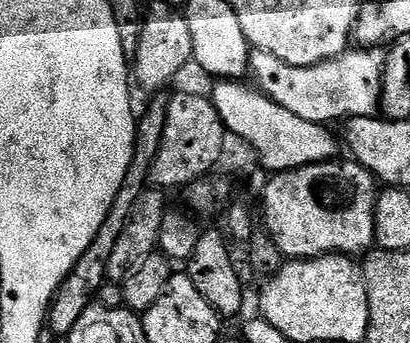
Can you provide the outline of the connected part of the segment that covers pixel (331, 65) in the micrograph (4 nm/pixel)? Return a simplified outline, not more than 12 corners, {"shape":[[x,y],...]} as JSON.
{"shape":[[353,49],[297,70],[250,56],[258,90],[330,124],[378,114],[384,56]]}

